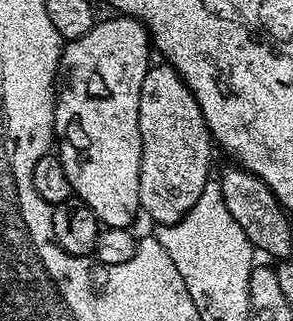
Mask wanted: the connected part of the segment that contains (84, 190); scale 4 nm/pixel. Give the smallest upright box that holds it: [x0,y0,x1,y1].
[54,16,152,227]

